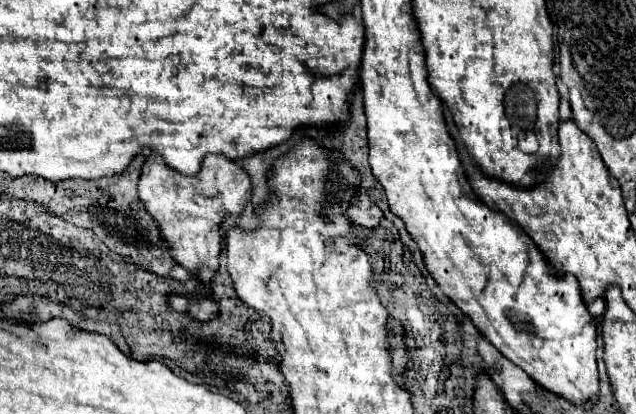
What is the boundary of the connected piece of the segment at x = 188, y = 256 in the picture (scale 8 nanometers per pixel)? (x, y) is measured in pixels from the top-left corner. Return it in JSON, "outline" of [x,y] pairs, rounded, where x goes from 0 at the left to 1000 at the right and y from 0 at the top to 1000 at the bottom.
{"outline":[[[237,372],[231,382],[231,391],[225,396],[225,415],[219,430],[219,478],[225,488],[225,498],[231,502],[231,512],[250,536],[253,551],[253,570],[263,575],[266,594],[269,594],[269,618],[294,652],[307,657],[310,671],[322,686],[332,681],[332,667],[338,662],[338,652],[344,647],[344,609],[347,609],[347,531],[357,517],[376,522],[388,493],[388,464],[392,464],[395,444],[392,444],[392,425],[388,415],[369,391],[360,386],[351,372],[325,372],[319,382],[316,396],[316,415],[310,415],[307,425],[291,425],[281,420],[278,411],[263,406],[263,396],[250,382],[250,372]]]}

